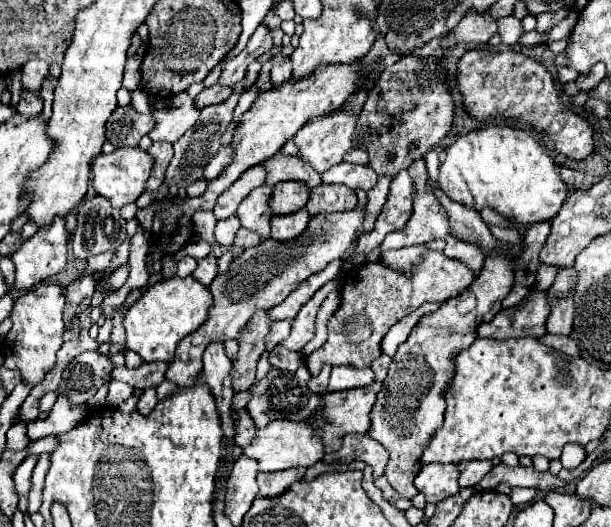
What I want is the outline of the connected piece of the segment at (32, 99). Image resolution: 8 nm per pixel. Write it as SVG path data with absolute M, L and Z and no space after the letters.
M22 90L22 98L18 104L18 114L24 118L36 118L42 114L42 102L36 94L30 94L28 90Z

